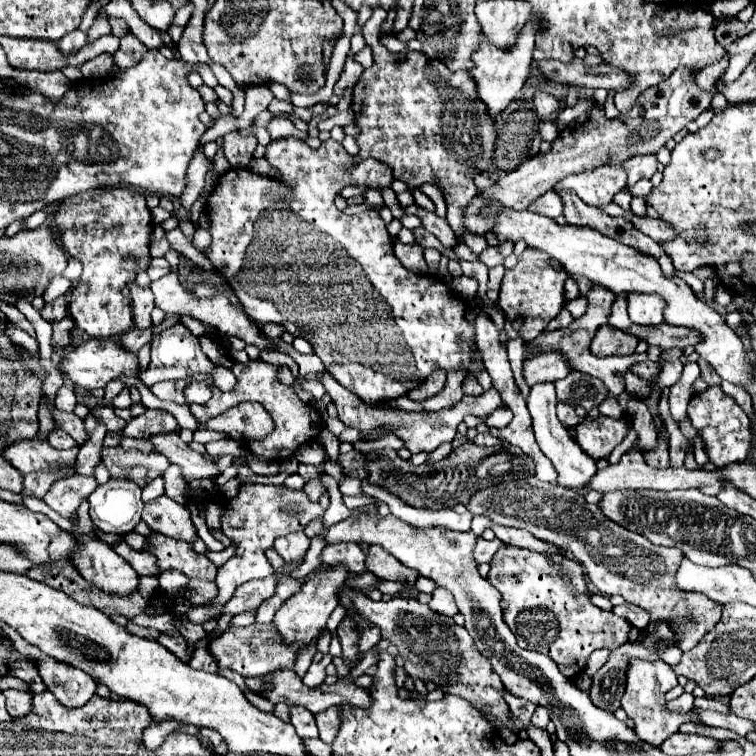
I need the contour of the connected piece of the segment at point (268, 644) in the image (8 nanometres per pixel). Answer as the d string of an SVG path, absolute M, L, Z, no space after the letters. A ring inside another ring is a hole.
M250 625L250 627L230 627L226 633L222 633L218 639L210 641L208 653L214 657L218 667L232 667L242 677L262 677L270 671L278 669L294 669L296 663L296 649L284 647L278 641L276 627L270 625Z

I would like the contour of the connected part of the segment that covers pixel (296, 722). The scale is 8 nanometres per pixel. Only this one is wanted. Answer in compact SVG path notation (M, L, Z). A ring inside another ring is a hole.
M292 707L290 709L290 717L292 717L292 725L296 729L296 733L306 739L316 739L318 737L318 727L316 727L316 719L312 713L308 713L308 709L302 707Z

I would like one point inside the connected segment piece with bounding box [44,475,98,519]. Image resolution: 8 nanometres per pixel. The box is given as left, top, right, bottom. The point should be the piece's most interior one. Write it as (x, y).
(65, 496)

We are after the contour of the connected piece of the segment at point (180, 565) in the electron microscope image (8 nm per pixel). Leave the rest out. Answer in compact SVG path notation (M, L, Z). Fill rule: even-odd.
M154 533L150 539L148 551L156 555L160 569L180 569L188 577L208 577L206 571L210 571L210 577L216 575L216 565L206 559L206 555L198 555L192 551L186 541L174 541L170 537L164 537L160 533Z

